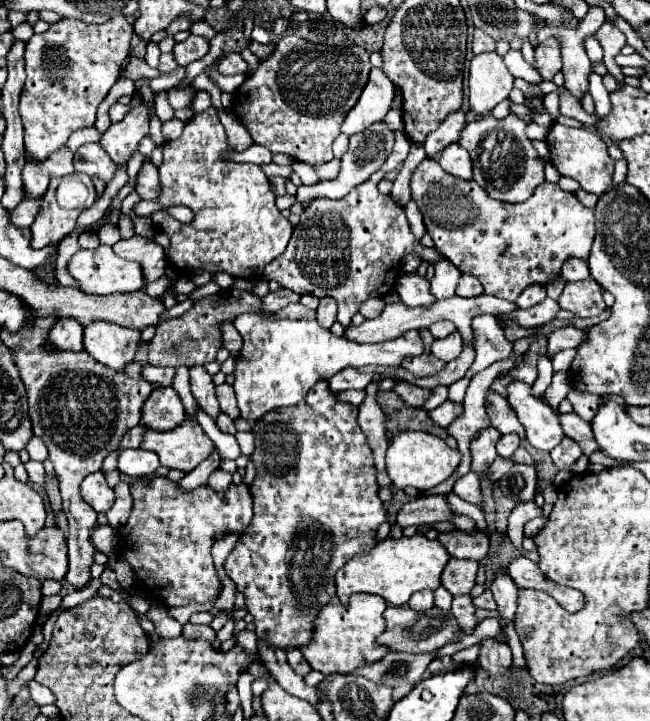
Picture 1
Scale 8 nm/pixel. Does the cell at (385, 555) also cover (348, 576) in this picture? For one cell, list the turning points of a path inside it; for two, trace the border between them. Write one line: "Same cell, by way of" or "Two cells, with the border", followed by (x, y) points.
Same cell, by way of (368, 568)

